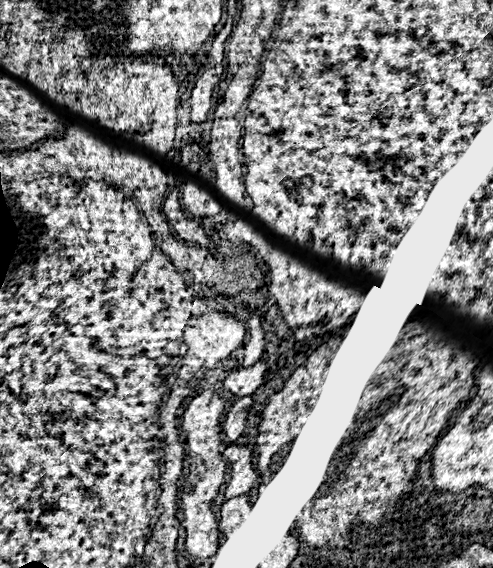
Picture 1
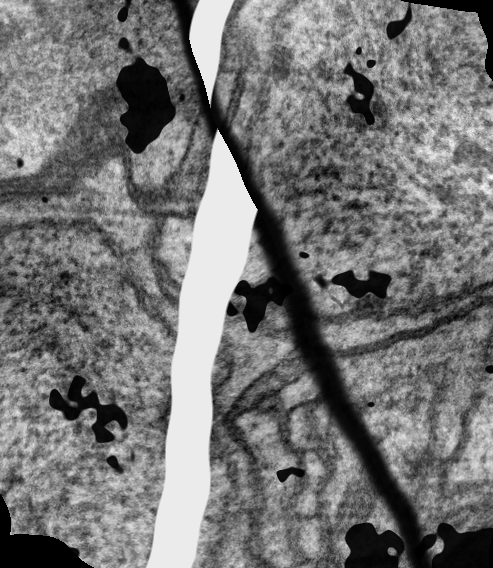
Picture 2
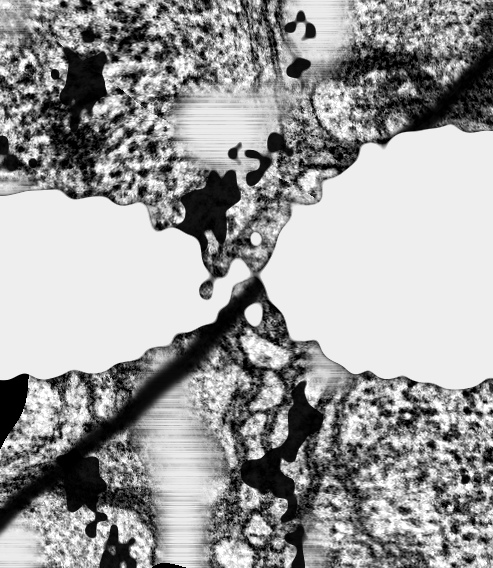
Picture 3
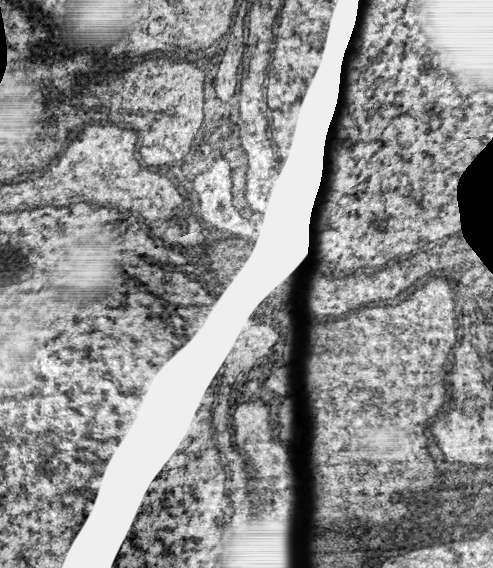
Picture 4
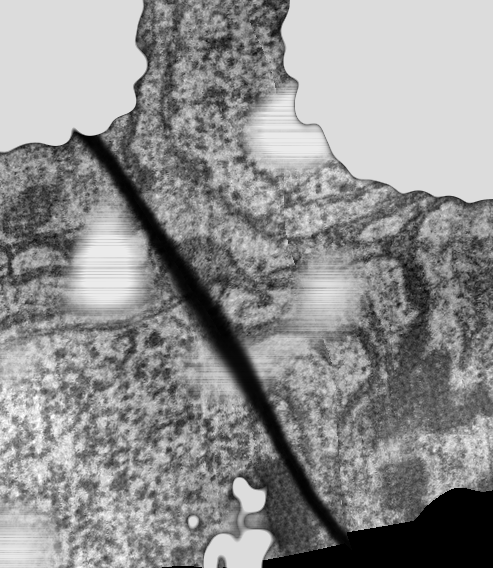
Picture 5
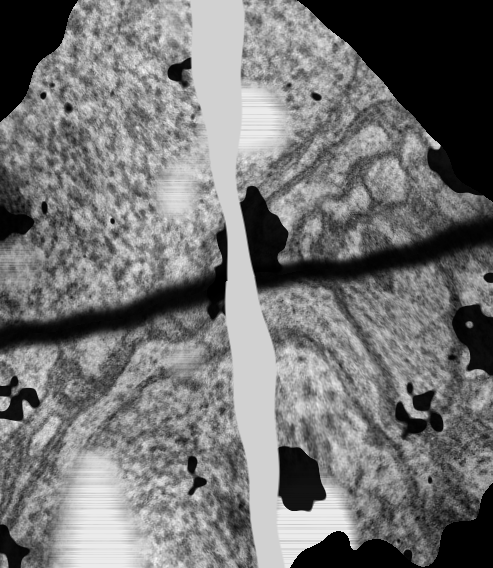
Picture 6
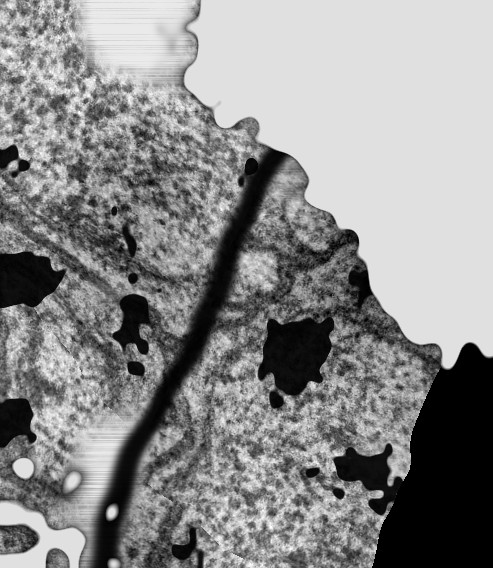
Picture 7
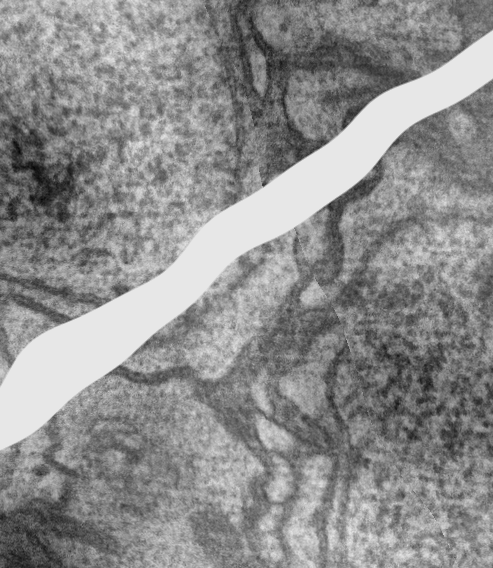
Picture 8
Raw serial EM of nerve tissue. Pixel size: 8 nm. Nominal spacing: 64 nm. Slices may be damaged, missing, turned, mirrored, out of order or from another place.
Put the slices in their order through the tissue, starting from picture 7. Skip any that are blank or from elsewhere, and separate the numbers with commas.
7, 2, 3, 8, 5, 4, 1, 6

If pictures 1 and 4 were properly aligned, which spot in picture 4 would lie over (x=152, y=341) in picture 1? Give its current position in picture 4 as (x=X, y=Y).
(x=113, y=361)

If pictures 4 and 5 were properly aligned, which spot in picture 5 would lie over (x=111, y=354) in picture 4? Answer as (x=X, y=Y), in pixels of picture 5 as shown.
(x=187, y=346)

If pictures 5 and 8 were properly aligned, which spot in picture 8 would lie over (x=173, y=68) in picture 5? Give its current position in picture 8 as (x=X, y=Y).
(x=48, y=285)

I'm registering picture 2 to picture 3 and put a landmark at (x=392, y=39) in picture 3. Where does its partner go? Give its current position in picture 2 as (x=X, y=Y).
(x=97, y=74)

